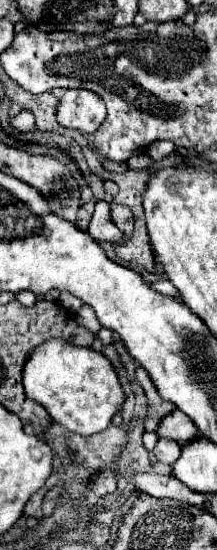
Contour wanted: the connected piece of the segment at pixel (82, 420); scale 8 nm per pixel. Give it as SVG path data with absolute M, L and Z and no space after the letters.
M51 339L29 355L23 369L25 395L45 407L49 417L77 435L93 435L107 429L125 393L109 359L91 347L73 347L63 339Z

